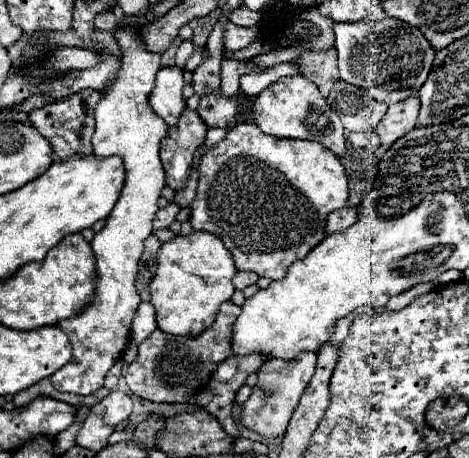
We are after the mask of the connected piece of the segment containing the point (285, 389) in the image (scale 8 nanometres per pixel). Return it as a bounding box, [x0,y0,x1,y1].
[241,353,317,439]

